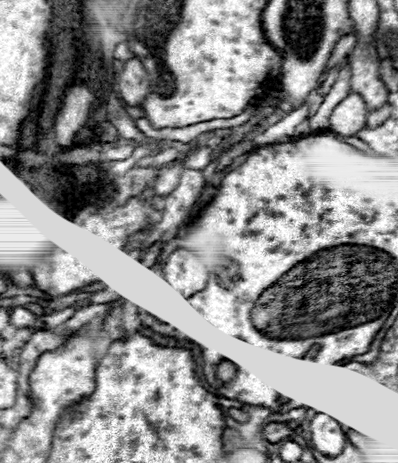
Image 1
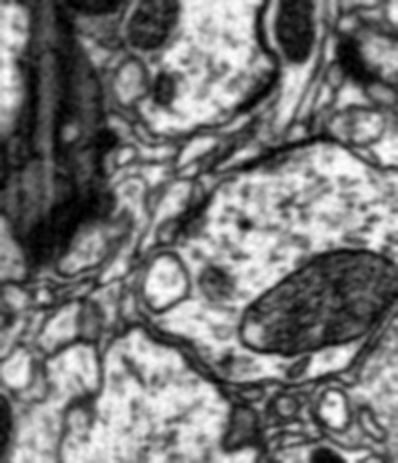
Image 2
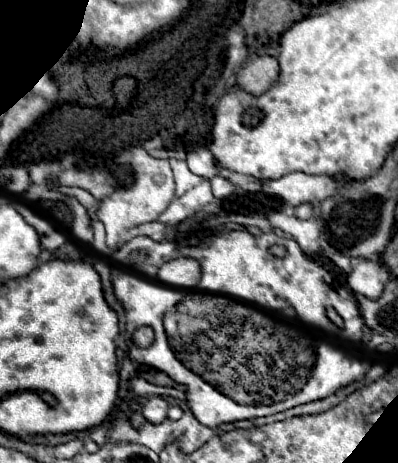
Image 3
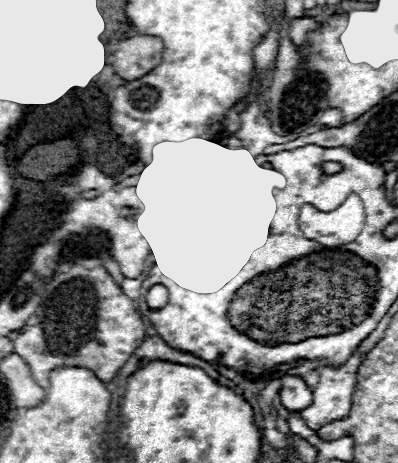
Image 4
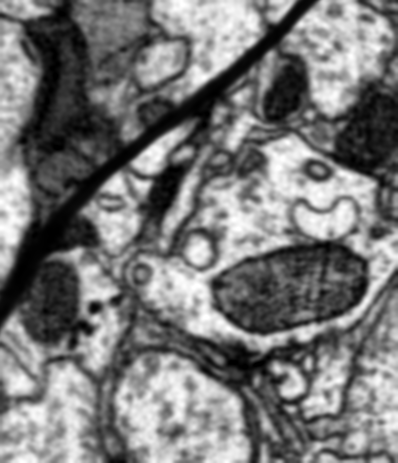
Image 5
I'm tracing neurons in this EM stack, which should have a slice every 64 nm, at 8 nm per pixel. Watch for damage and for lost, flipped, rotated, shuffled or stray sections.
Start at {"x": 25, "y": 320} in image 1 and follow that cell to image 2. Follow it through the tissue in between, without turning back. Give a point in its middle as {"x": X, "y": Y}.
{"x": 44, "y": 298}

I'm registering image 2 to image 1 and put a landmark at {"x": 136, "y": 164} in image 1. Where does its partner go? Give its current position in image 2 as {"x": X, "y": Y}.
{"x": 133, "y": 169}

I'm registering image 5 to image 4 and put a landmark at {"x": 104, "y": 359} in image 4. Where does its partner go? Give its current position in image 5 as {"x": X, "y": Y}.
{"x": 89, "y": 344}

